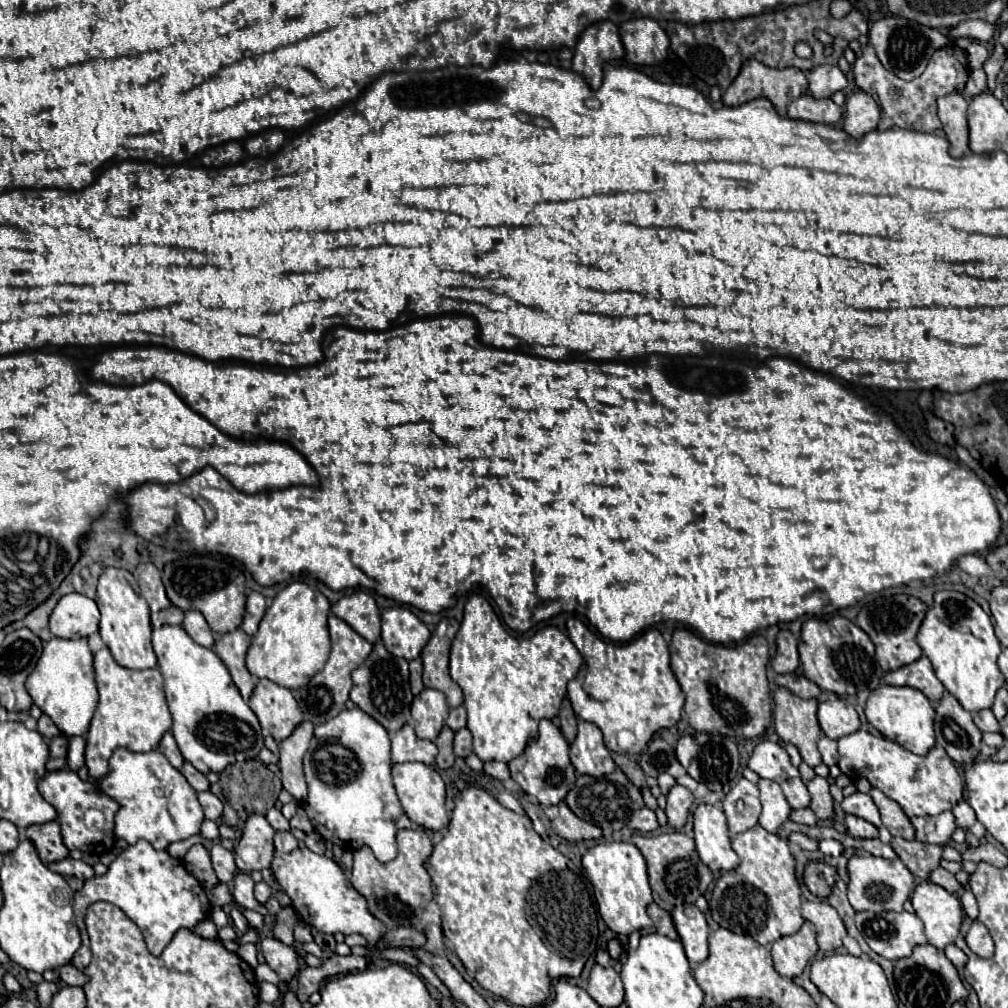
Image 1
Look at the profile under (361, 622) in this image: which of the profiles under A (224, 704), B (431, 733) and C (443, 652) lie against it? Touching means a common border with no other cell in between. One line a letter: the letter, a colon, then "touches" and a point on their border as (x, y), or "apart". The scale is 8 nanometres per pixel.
A: apart
B: apart
C: apart

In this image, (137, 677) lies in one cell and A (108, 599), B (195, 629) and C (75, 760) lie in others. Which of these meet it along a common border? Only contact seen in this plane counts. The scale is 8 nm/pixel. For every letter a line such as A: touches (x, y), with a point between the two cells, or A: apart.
A: touches (123, 665)
B: apart
C: touches (84, 750)

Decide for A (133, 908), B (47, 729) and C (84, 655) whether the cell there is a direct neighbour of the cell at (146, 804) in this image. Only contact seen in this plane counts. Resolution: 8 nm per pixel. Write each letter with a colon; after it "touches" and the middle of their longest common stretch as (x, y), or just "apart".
A: touches (150, 844)
B: apart
C: apart

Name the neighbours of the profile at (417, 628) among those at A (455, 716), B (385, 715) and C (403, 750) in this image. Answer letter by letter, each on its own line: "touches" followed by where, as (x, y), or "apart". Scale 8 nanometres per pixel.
A: apart
B: touches (392, 652)
C: apart

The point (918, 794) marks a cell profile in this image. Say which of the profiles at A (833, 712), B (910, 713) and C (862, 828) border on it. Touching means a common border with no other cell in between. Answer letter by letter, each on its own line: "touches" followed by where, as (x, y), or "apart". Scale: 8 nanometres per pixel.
A: touches (849, 733)
B: touches (907, 749)
C: apart

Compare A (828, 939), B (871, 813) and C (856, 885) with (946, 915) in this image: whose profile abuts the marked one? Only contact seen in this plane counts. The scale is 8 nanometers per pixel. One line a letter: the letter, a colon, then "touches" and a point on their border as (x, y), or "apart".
A: apart
B: apart
C: touches (912, 890)

